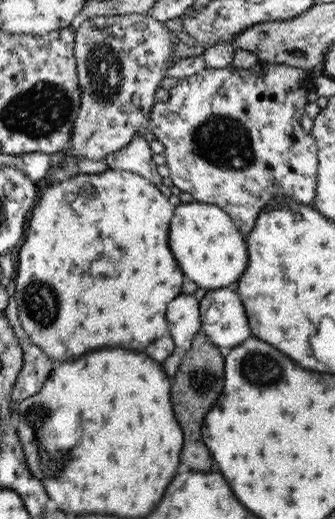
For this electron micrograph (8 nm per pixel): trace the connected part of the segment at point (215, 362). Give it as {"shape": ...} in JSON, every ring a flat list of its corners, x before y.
{"shape":[[202,331,195,333,190,347,181,354,181,362,170,382,172,383,170,385,172,411,174,411,176,421,180,423,182,435,184,435,180,461,194,471,208,471,210,465,212,465,212,459,210,459,210,453,206,451,206,447,200,441,200,423,202,423,206,411,216,403,216,397,222,391,223,357,220,356,218,348,209,341]]}

